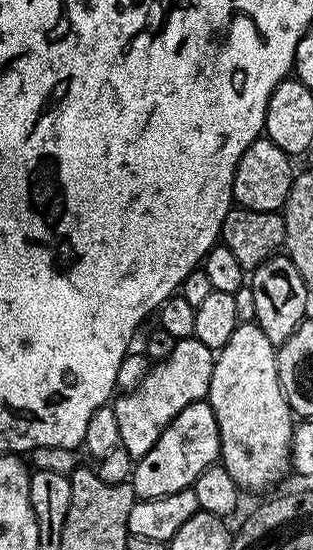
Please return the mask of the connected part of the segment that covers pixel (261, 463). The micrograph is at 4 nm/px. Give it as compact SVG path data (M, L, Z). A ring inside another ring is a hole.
M256 322L241 323L216 355L207 403L214 409L220 434L220 459L245 492L272 487L292 462L294 412L278 377L278 348Z

